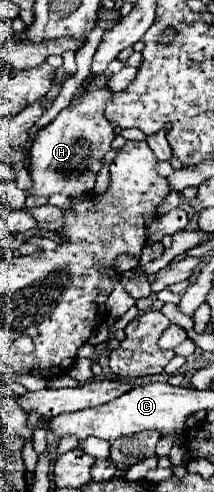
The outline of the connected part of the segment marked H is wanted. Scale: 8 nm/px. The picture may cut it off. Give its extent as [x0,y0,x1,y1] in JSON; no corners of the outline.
[29,88,115,196]

